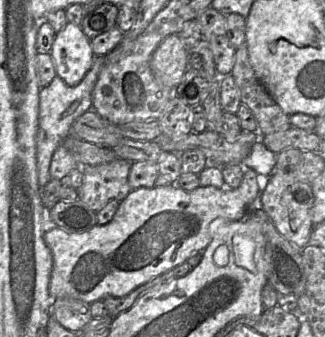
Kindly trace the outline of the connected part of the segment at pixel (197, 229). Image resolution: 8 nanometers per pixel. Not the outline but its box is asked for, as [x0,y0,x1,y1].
[44,169,266,304]

